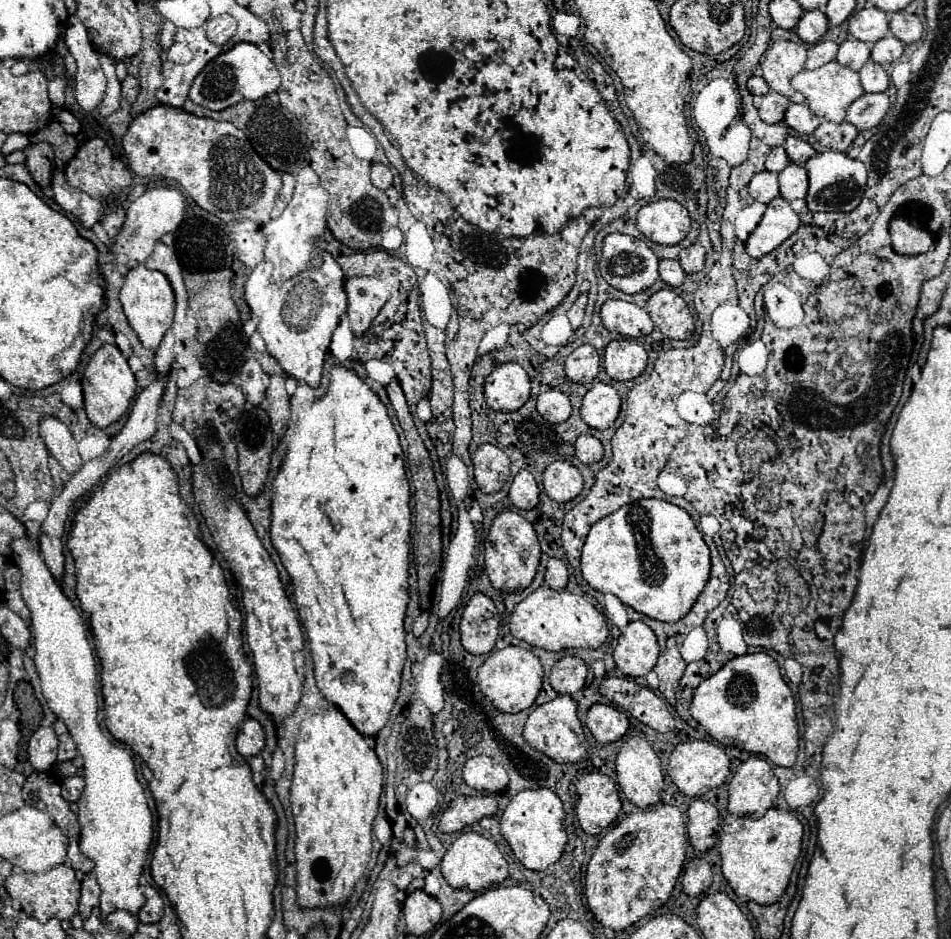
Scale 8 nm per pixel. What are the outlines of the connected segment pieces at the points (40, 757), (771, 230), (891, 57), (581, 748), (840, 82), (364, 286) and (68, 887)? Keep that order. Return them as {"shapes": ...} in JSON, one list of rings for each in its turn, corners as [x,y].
{"shapes":[[[[39,726],[27,746],[29,752],[29,762],[35,770],[47,770],[57,762],[57,746],[59,740],[49,726]]],[[[777,196],[767,204],[767,210],[759,222],[759,226],[751,232],[745,248],[747,254],[753,258],[761,258],[775,250],[779,244],[783,244],[797,228],[799,228],[799,216],[791,208],[791,204]]],[[[887,34],[885,38],[877,40],[873,46],[871,46],[871,58],[879,64],[885,64],[885,62],[895,62],[903,56],[903,42],[899,38],[895,38],[893,34]]],[[[559,694],[555,700],[537,706],[527,718],[523,734],[525,740],[557,762],[577,762],[587,758],[587,742],[583,740],[584,729],[577,711],[577,700],[575,696],[569,694]]],[[[831,60],[831,62],[827,62],[825,66],[815,68],[815,70],[803,70],[803,72],[799,72],[799,76],[795,76],[795,78],[791,80],[791,86],[793,86],[795,90],[799,90],[799,92],[805,94],[809,108],[811,108],[817,116],[821,116],[821,118],[825,118],[825,120],[831,120],[831,122],[843,122],[847,108],[849,108],[859,96],[865,94],[863,86],[861,86],[861,82],[859,82],[859,74],[857,74],[855,70],[851,70],[851,68],[843,66],[843,64],[839,64],[837,60]]],[[[351,276],[345,280],[345,292],[349,298],[349,328],[355,336],[363,336],[383,304],[389,300],[389,288],[379,278]]],[[[59,864],[59,866],[55,866],[43,874],[13,872],[5,880],[5,890],[11,898],[21,902],[23,910],[29,916],[43,918],[43,920],[49,920],[49,918],[69,920],[77,912],[77,904],[79,904],[79,880],[77,880],[75,870],[67,864]]]]}

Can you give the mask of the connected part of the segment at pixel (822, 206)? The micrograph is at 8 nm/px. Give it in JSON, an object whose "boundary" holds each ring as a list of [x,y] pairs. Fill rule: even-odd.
{"boundary":[[[825,150],[821,154],[815,154],[811,160],[807,160],[805,168],[809,172],[809,192],[805,196],[809,210],[813,212],[853,212],[861,204],[865,182],[867,182],[867,170],[859,160],[849,158],[843,152]]]}

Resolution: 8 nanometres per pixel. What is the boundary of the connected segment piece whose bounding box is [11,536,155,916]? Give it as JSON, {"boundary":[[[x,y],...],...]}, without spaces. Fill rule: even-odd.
{"boundary":[[[29,536],[15,538],[11,542],[11,556],[15,566],[21,570],[21,596],[31,612],[31,624],[33,624],[34,663],[41,680],[43,696],[47,700],[47,706],[65,722],[71,738],[77,744],[77,752],[85,760],[85,790],[81,798],[77,800],[79,812],[77,820],[81,826],[79,836],[79,848],[85,856],[89,856],[95,862],[95,876],[100,886],[99,909],[101,916],[107,916],[115,908],[123,908],[129,912],[137,912],[145,900],[145,896],[139,891],[139,877],[147,860],[154,837],[154,816],[149,808],[144,789],[137,779],[137,770],[133,761],[131,750],[120,742],[111,742],[105,738],[101,727],[97,722],[98,710],[98,671],[96,670],[93,649],[87,637],[86,624],[79,612],[73,608],[69,598],[61,592],[61,586],[53,580],[51,572],[47,570],[37,546],[31,542]]]}

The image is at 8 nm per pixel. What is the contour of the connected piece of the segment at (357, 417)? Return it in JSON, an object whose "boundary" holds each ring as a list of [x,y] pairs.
{"boundary":[[[333,368],[331,370],[331,386],[327,396],[317,400],[305,414],[301,414],[297,428],[293,432],[287,460],[279,472],[279,476],[273,482],[273,522],[271,522],[271,540],[275,550],[281,556],[281,562],[285,570],[289,572],[293,586],[295,586],[295,604],[301,618],[301,624],[307,630],[307,640],[315,664],[315,680],[317,688],[323,694],[323,698],[333,704],[349,722],[353,728],[357,728],[363,736],[375,736],[379,734],[393,710],[393,704],[399,696],[401,686],[401,672],[407,658],[405,650],[405,610],[407,610],[407,576],[409,576],[409,530],[411,530],[411,512],[409,512],[409,484],[403,468],[403,450],[399,446],[397,432],[393,430],[393,424],[387,416],[387,410],[379,396],[353,372],[345,368]]]}

